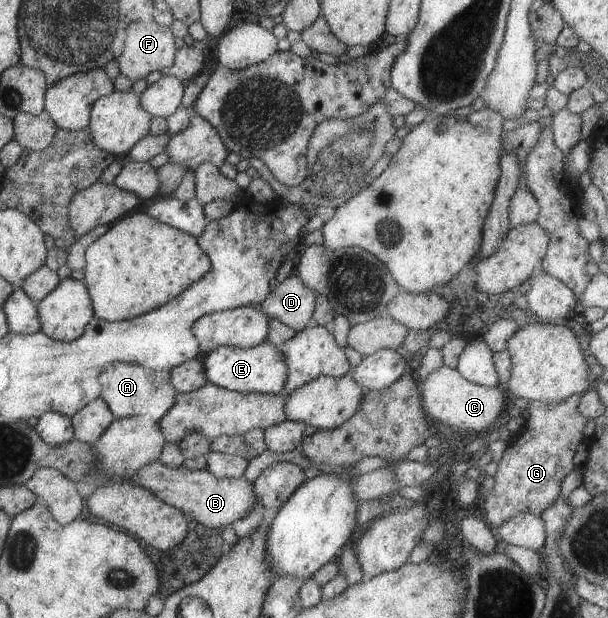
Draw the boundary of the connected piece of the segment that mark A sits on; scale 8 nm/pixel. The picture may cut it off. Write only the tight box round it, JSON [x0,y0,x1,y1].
[98,362,177,422]

